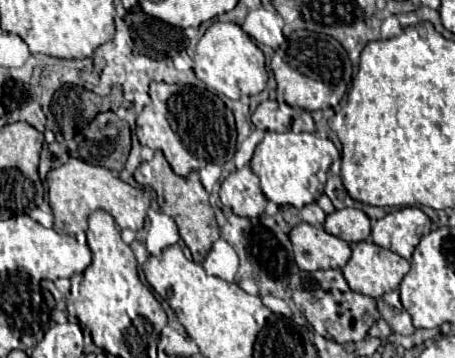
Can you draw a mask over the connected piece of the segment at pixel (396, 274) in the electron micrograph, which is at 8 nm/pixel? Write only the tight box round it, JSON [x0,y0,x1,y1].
[343,241,407,299]

